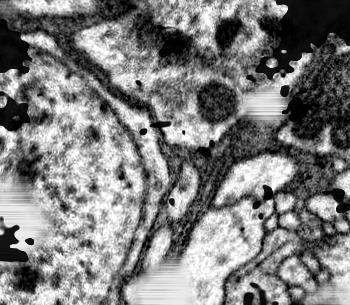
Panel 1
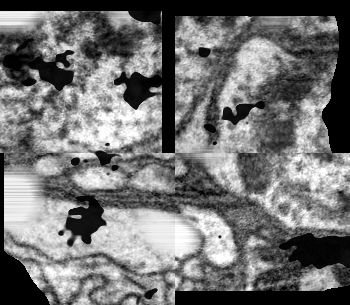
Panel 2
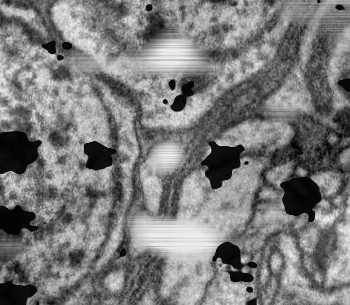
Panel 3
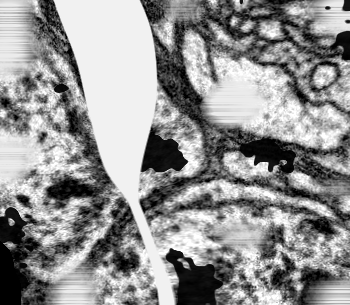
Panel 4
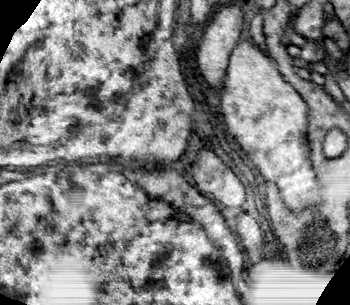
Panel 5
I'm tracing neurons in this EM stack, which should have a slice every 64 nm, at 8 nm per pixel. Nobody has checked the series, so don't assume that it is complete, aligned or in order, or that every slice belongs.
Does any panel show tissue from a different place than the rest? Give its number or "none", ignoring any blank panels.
none

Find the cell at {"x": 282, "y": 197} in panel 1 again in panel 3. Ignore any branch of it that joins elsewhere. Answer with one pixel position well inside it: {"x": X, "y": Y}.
{"x": 279, "y": 174}

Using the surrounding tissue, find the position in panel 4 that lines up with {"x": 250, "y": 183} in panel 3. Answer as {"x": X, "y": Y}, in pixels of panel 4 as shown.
{"x": 243, "y": 72}

